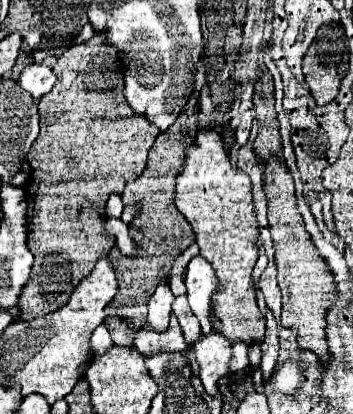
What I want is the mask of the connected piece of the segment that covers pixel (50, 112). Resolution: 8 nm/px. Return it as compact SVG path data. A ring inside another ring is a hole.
M94 34L88 42L70 46L54 64L54 72L58 82L54 84L52 92L42 98L38 104L40 114L40 136L36 138L32 150L26 154L26 162L30 164L30 178L26 182L26 202L28 202L28 248L32 250L34 258L66 254L66 264L32 264L32 274L22 288L20 294L20 316L18 320L34 320L46 316L64 302L68 302L74 286L78 286L80 278L86 278L94 268L96 260L112 250L116 244L112 236L106 236L102 226L106 220L106 200L110 194L122 194L124 186L136 180L144 166L148 150L154 146L156 136L160 134L154 124L146 118L140 118L128 106L122 90L124 90L124 76L122 66L118 64L118 50L104 42L106 34ZM80 198L88 198L92 208L82 210L78 206Z

